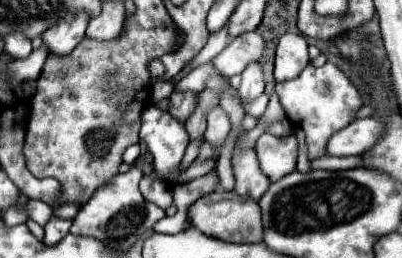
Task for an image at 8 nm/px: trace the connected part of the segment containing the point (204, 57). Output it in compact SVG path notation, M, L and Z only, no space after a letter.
M222 28L222 30L214 32L214 34L210 34L208 44L200 50L200 54L196 54L196 58L192 58L192 60L180 70L180 74L176 74L176 78L160 78L160 80L164 80L164 82L174 82L174 84L176 84L180 78L184 78L184 76L186 76L190 70L194 70L196 66L214 60L214 56L220 54L220 52L228 46L228 42L230 42L230 36L228 36L226 28Z

